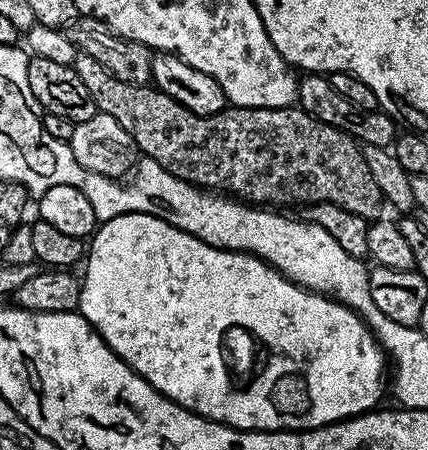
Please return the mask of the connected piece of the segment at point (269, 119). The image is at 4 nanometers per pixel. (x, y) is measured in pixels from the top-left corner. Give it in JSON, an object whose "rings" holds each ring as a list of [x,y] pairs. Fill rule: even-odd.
{"rings":[[[82,54],[76,55],[73,65],[77,78],[85,82],[89,94],[93,94],[96,109],[109,118],[117,118],[121,126],[133,138],[136,149],[142,155],[153,158],[160,166],[165,166],[169,174],[186,180],[204,190],[218,190],[230,194],[251,206],[279,206],[275,204],[320,204],[331,202],[341,206],[341,210],[349,210],[353,214],[361,214],[368,222],[374,221],[385,208],[381,190],[377,190],[377,182],[365,166],[363,149],[354,136],[337,130],[332,124],[321,122],[304,112],[298,106],[290,108],[237,108],[228,106],[212,116],[193,114],[181,102],[169,98],[160,88],[121,82],[121,78],[113,78],[101,62]]]}

